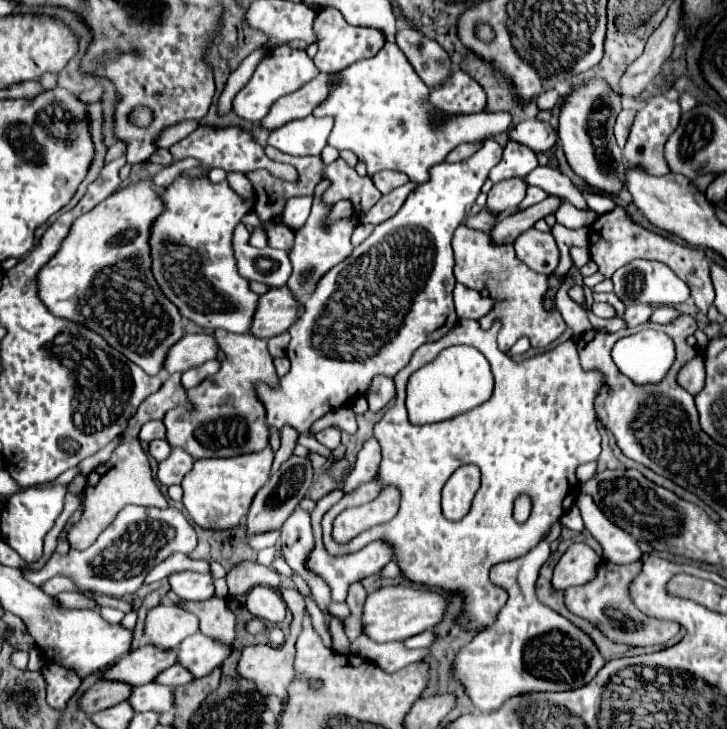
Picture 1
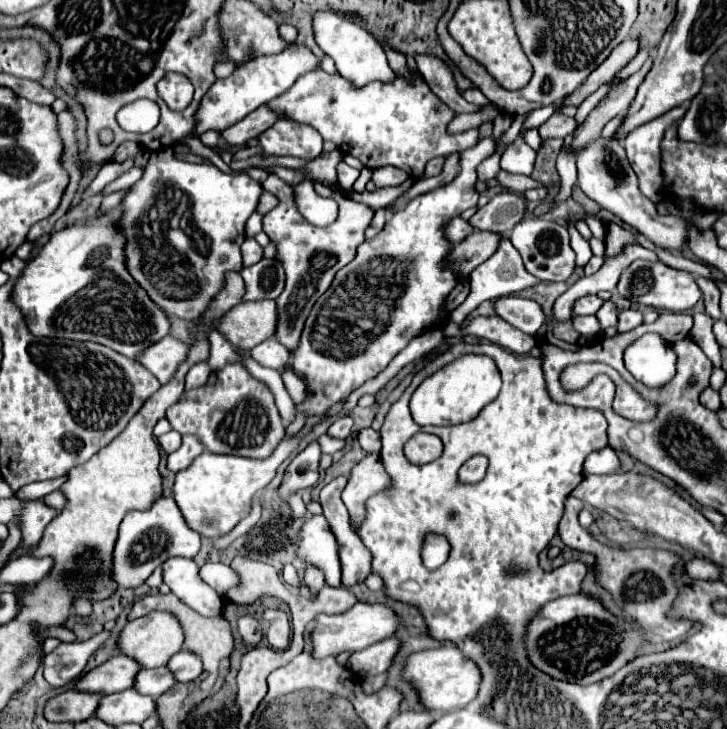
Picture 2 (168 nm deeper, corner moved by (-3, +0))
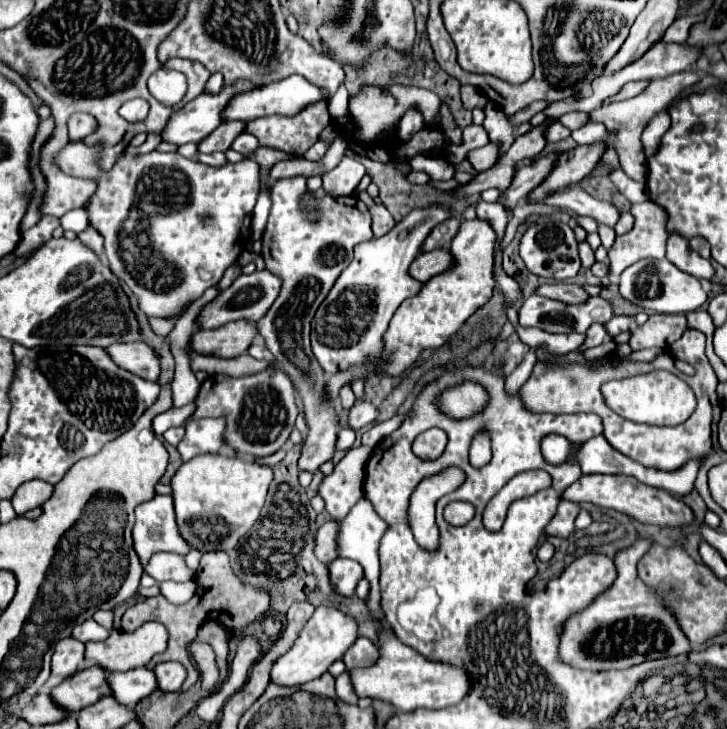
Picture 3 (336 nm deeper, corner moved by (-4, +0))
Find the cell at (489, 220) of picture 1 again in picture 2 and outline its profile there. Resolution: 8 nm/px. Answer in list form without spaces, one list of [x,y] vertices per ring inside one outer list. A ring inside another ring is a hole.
[[[456,217],[456,219],[452,219],[452,221],[448,223],[448,227],[446,227],[446,237],[450,239],[450,243],[460,243],[460,241],[464,241],[472,231],[474,231],[474,229],[470,227],[470,221],[468,221],[468,219]]]

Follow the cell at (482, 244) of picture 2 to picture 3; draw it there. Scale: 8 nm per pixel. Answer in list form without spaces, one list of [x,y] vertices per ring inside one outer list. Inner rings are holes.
[[[437,249],[431,253],[419,253],[419,257],[415,257],[415,261],[409,267],[409,275],[425,283],[449,267],[451,267],[451,253],[447,253],[447,249],[441,251]]]

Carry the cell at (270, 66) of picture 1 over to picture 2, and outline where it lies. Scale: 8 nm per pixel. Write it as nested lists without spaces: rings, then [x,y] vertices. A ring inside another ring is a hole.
[[[292,43],[290,47],[286,47],[286,51],[278,55],[262,55],[246,61],[230,77],[218,79],[204,95],[200,109],[196,113],[194,135],[202,135],[208,129],[224,131],[226,127],[242,121],[246,115],[250,115],[250,111],[256,111],[260,105],[266,105],[270,103],[270,99],[276,99],[278,95],[288,91],[298,81],[300,75],[314,71],[318,63],[320,59],[308,47],[298,43]]]

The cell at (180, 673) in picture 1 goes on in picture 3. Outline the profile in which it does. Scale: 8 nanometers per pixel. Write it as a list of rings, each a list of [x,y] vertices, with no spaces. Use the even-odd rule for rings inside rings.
[[[137,667],[125,673],[107,673],[107,685],[111,687],[111,695],[117,699],[117,703],[133,709],[143,697],[157,689],[157,679],[153,671]]]

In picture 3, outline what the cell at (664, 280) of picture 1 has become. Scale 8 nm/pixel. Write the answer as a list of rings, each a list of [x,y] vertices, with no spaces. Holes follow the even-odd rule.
[[[641,259],[627,267],[621,273],[619,283],[621,295],[631,301],[633,305],[639,305],[653,313],[689,313],[699,309],[707,301],[707,293],[703,291],[697,277],[679,271],[671,261],[667,259]]]

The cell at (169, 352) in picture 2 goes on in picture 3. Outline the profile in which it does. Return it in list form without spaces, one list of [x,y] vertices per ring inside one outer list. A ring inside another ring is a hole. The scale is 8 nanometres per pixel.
[[[135,341],[135,343],[115,343],[111,347],[105,349],[107,355],[111,355],[111,359],[131,371],[133,375],[139,375],[141,379],[147,381],[157,381],[159,379],[159,359],[157,353],[145,345],[143,341]]]

